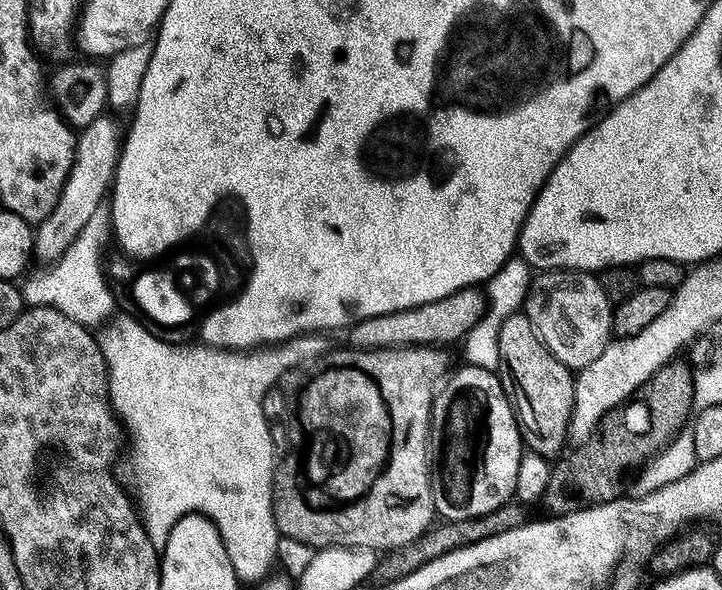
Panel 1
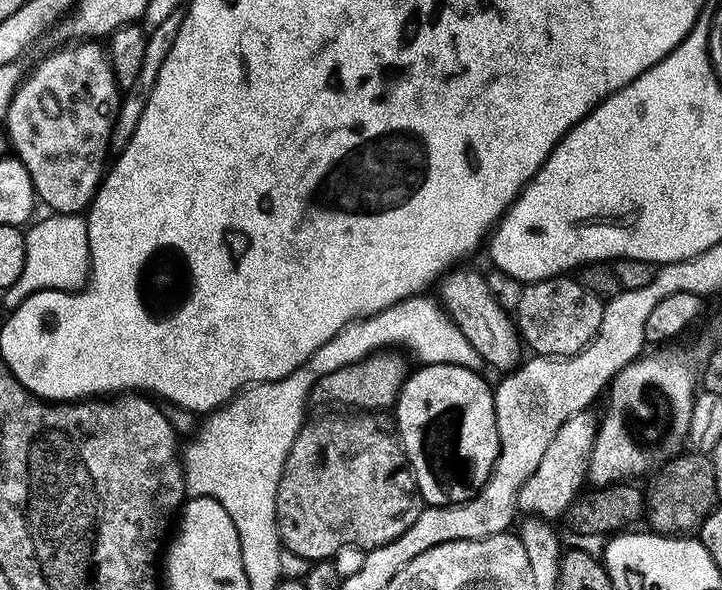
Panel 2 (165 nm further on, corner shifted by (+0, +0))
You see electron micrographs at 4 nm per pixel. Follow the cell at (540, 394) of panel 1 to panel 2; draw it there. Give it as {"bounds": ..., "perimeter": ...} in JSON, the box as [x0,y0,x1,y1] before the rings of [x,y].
{"bounds":[439,270,522,370],"perimeter":[[[460,270],[449,271],[447,275],[439,281],[439,284],[441,283],[441,297],[439,296],[439,299],[442,301],[443,307],[462,330],[462,334],[468,339],[470,346],[474,346],[474,350],[480,355],[481,361],[483,361],[485,365],[492,365],[501,370],[515,369],[518,361],[521,359],[520,348],[522,349],[522,337],[518,331],[517,321],[510,315],[509,309],[507,312],[507,310],[492,297],[491,290],[480,281],[478,273],[456,271]]]}

